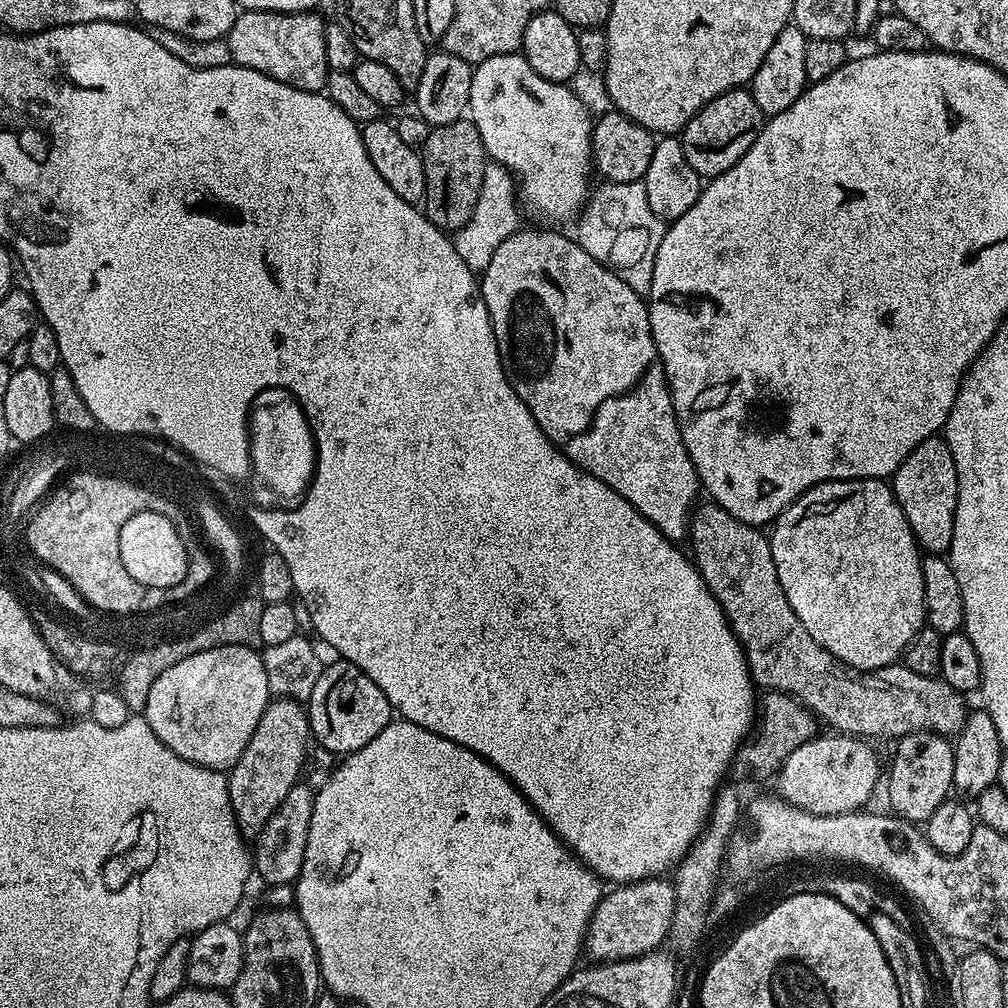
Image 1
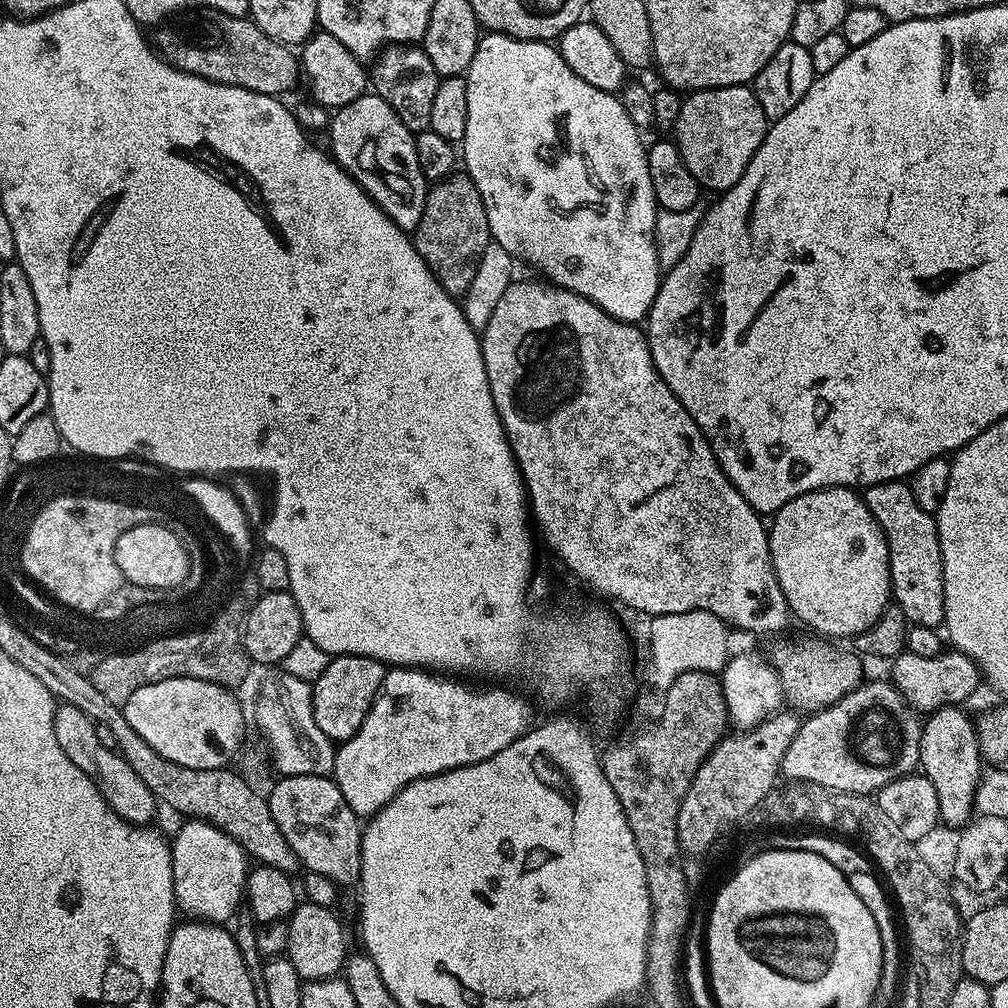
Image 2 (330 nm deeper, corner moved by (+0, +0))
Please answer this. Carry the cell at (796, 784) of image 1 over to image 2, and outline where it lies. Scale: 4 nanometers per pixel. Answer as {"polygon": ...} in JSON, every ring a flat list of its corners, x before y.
{"polygon":[[907,650,891,661,891,679,904,700,920,714,931,714,938,708,960,706,964,699,982,684,982,673,969,656,955,650,941,650,934,658,918,658]]}

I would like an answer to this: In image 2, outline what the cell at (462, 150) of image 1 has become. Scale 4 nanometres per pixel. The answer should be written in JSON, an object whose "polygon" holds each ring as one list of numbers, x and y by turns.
{"polygon":[[467,174,447,176,429,187,422,206,422,218,414,229,414,243,434,278,438,278,442,290,457,298,464,297,490,243,486,206,478,194,478,186,474,186]]}

